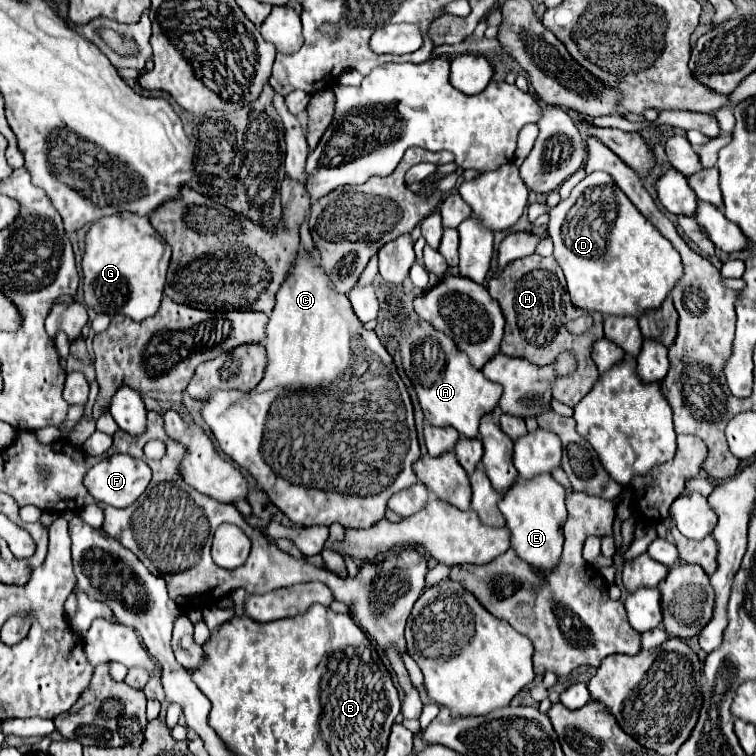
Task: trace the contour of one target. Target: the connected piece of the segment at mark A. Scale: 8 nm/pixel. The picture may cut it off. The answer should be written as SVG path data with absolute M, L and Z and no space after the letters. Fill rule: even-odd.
M420 321L418 327L414 327L400 343L400 355L408 377L414 381L414 389L418 393L426 421L436 427L450 425L458 429L462 437L478 437L480 419L498 407L502 387L472 367L468 355L454 347L450 337L434 331L434 327L426 321Z

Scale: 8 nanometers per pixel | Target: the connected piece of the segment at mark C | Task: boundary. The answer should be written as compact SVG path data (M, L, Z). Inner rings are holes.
M300 251L298 259L294 261L284 285L280 287L278 295L276 295L276 307L270 313L270 321L266 327L266 373L262 377L260 383L276 383L274 389L268 391L250 391L250 393L242 393L242 391L214 391L214 395L204 401L202 405L202 417L206 421L206 425L212 429L220 449L232 459L236 461L240 467L244 467L246 471L250 471L250 475L258 481L258 485L268 493L270 501L294 523L300 527L308 527L308 525L332 525L332 523L340 523L348 529L366 529L370 525L374 525L378 519L384 517L386 511L386 503L388 499L398 493L400 489L406 489L414 483L418 483L418 477L412 471L412 463L416 463L420 459L420 443L418 443L418 433L416 433L416 423L414 423L414 405L412 399L408 395L408 389L404 385L404 381L400 379L396 365L392 361L392 357L388 355L388 351L384 349L384 345L380 343L380 339L376 337L374 331L366 331L362 327L362 323L358 323L350 301L346 295L340 295L334 291L334 287L330 285L326 273L322 271L318 257L310 257L308 253ZM346 469L352 471L370 471L370 473L362 473L362 477L366 479L366 485L370 485L370 495L356 495L356 493L342 493L340 489L344 489L344 485L348 485L350 477L340 477L346 475Z

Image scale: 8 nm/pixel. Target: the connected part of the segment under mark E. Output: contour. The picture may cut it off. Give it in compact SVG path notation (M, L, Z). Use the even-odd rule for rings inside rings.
M538 475L538 479L518 481L510 491L504 493L498 503L502 515L506 517L506 525L512 533L512 549L516 555L528 565L544 571L552 571L560 563L562 553L562 527L566 523L566 503L564 503L564 487L552 479L552 475Z

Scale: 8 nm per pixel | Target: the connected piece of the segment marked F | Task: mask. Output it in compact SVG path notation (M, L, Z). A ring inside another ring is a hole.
M112 455L88 469L88 473L84 475L84 487L100 503L106 503L112 507L128 507L144 493L144 489L150 483L150 477L152 477L152 471L144 459L134 459L130 455Z

